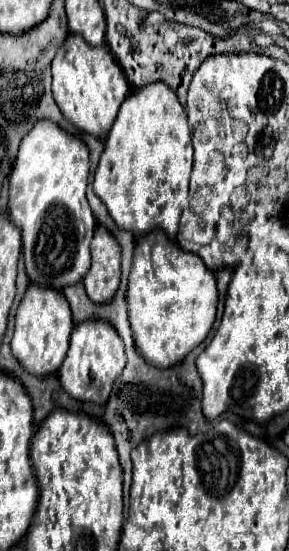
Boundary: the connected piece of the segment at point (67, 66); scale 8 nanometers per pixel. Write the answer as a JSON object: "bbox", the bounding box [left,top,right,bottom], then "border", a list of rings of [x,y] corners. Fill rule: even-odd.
{"bbox":[52,34,128,136],"border":[[[70,34],[52,60],[52,78],[52,94],[64,118],[68,118],[82,132],[106,136],[120,104],[128,94],[128,80],[112,54],[102,46],[88,46],[78,34]]]}

